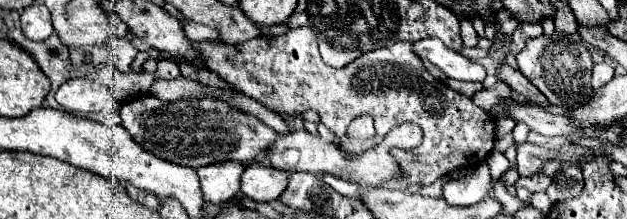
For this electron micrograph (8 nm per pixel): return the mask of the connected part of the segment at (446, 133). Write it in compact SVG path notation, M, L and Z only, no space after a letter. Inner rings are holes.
M298 27L288 31L282 37L256 37L240 45L226 45L226 43L194 43L198 49L198 59L208 71L214 71L222 81L226 81L234 91L242 91L244 95L256 99L262 103L266 109L282 115L282 117L292 117L300 115L306 109L314 109L320 115L320 121L338 137L340 145L350 143L346 137L348 125L360 117L360 115L370 115L374 119L376 127L376 137L370 141L354 141L362 151L376 147L392 129L400 127L402 123L416 123L424 139L418 147L414 149L394 149L394 157L398 159L402 177L398 179L388 179L384 183L384 189L408 189L408 185L432 185L436 179L442 179L448 171L452 169L474 169L478 163L482 163L490 151L494 149L494 119L490 113L484 109L476 107L470 97L450 89L448 85L436 81L424 67L424 63L412 53L412 43L394 43L392 47L382 47L368 51L366 55L354 59L354 63L348 63L342 69L328 67L318 51L318 39L316 33L310 31L308 27Z

